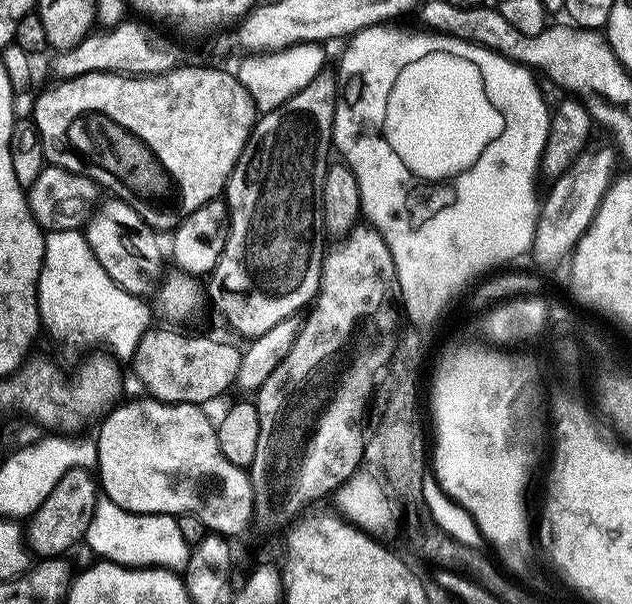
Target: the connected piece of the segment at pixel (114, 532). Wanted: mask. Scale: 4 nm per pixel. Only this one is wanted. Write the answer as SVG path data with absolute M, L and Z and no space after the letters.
M109 500L99 501L94 509L92 524L88 524L88 532L84 539L85 545L90 545L90 550L99 559L115 562L118 566L127 568L161 568L182 572L189 562L192 546L184 540L180 532L177 517L173 514L156 514L153 512L142 513L120 508L115 502Z

